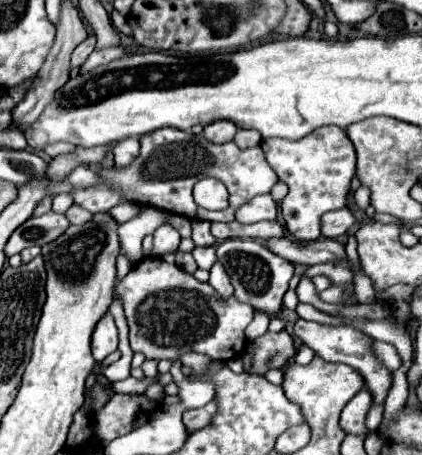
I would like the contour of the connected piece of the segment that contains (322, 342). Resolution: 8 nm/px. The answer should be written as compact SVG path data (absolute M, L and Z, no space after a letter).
M297 318L293 324L293 332L303 340L303 344L307 344L317 356L321 356L327 362L341 362L347 364L355 370L359 370L365 378L365 388L371 392L373 396L373 404L383 404L391 384L393 384L393 372L387 370L379 358L373 354L373 338L353 326L325 326L319 322L309 322L303 318Z

